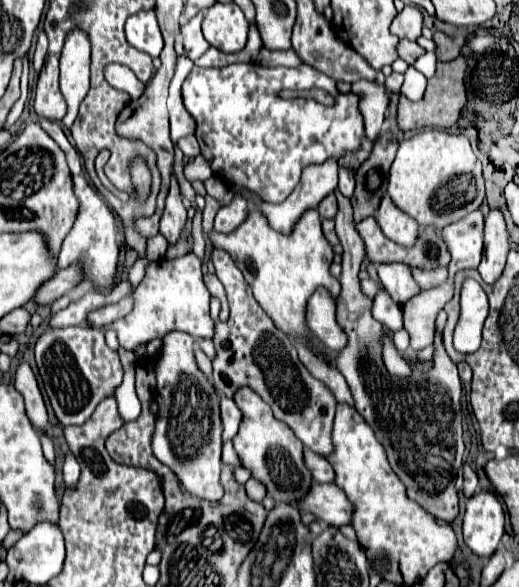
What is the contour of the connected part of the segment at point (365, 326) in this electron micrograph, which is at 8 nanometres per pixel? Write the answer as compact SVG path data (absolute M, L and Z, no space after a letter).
M336 191L336 197L338 197L338 213L336 213L334 221L336 221L338 239L340 239L342 247L344 247L344 253L342 253L342 277L340 277L342 293L338 297L336 315L338 315L338 325L342 327L342 331L348 337L348 343L346 343L346 347L342 351L336 353L334 365L344 375L346 383L348 383L348 387L352 391L356 411L368 421L368 425L376 433L376 439L384 445L384 449L388 453L388 461L390 461L394 473L406 485L408 497L412 501L416 501L420 507L424 507L426 511L430 511L436 519L440 519L444 523L452 523L458 517L458 493L456 493L452 481L456 479L458 469L462 467L462 455L464 455L462 407L460 407L462 385L460 385L456 365L446 355L444 345L442 345L442 337L436 335L436 339L434 339L434 345L436 345L434 367L428 373L418 373L418 377L410 377L410 379L400 379L400 377L388 375L388 371L386 371L386 367L382 365L382 359L380 359L380 339L384 335L384 327L382 327L382 323L378 323L372 317L372 299L362 295L360 279L358 279L358 271L360 271L360 265L364 261L366 247L362 247L362 237L356 231L350 199L342 197L340 191Z

